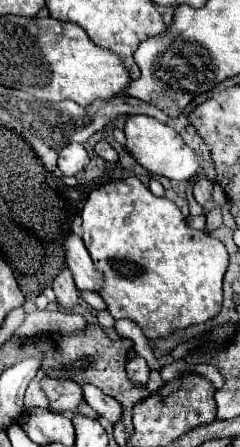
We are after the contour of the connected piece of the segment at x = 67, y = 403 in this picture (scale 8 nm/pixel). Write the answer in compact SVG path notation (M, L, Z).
M43 378L41 388L49 398L51 412L73 412L77 414L79 402L83 402L83 394L79 384L73 380L57 380L57 378Z

